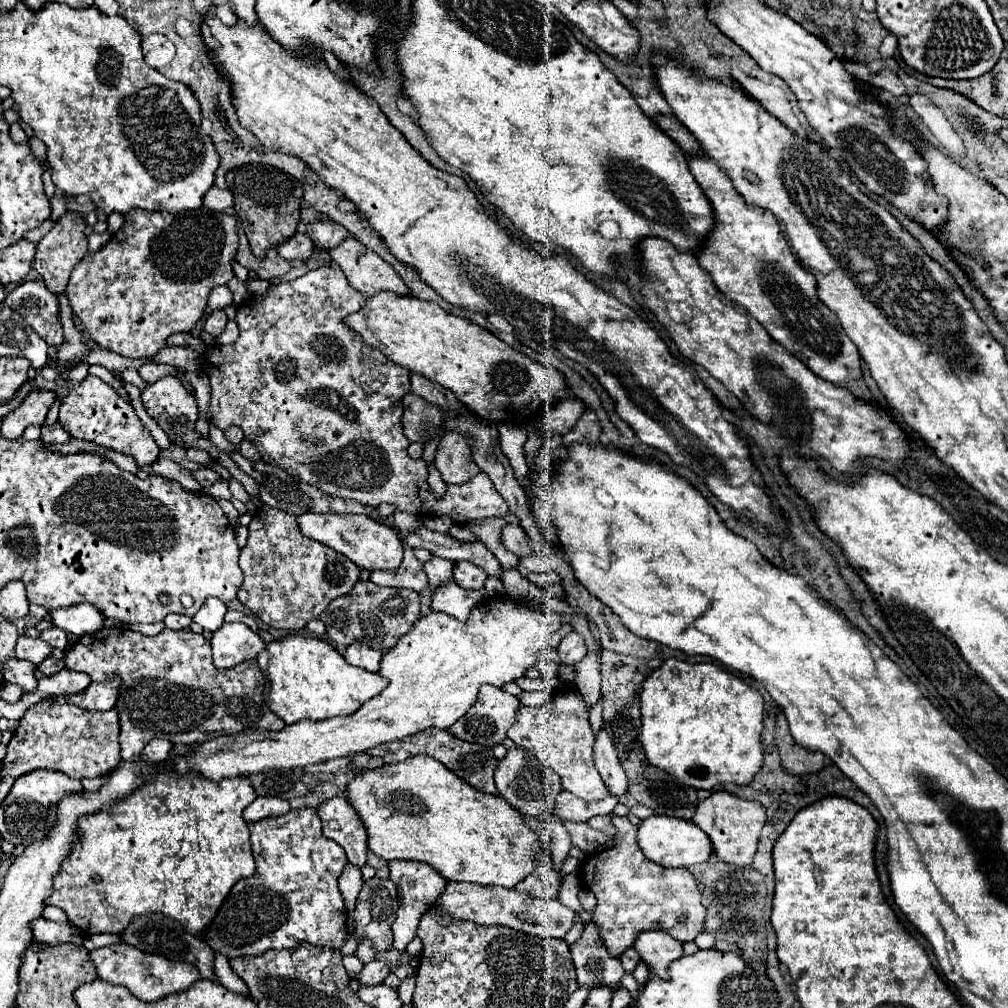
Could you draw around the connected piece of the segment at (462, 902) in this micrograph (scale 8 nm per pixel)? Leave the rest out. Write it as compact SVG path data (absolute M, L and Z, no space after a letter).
M447 883L447 889L443 897L437 901L437 905L449 915L459 919L469 919L479 925L491 925L491 923L505 925L543 939L563 939L575 923L575 913L569 907L561 905L559 901L527 897L515 889L503 889L503 887L487 889L467 883Z

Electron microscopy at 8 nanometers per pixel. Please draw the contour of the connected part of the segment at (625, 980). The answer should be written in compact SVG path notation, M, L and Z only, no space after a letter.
M625 973L623 978L621 979L620 983L623 987L625 987L631 995L631 1002L629 1004L630 1007L635 1007L636 1006L636 1000L638 997L638 990L639 990L639 985L636 982L634 976L632 973Z

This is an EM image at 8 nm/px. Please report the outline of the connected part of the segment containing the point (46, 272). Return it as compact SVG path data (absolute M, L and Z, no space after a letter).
M65 213L55 227L37 243L37 255L35 255L35 269L37 273L43 277L47 289L51 293L55 293L57 297L65 291L71 271L75 269L75 265L89 253L87 247L87 237L85 237L85 221L81 215L77 213Z

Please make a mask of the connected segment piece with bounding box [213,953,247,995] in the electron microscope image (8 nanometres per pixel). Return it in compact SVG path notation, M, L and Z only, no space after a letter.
M215 953L213 973L215 973L217 981L219 981L221 985L225 985L225 989L247 995L247 985L243 985L243 981L239 981L239 977L233 973L233 969L231 969L231 965L229 965L229 959L227 959L225 955Z

